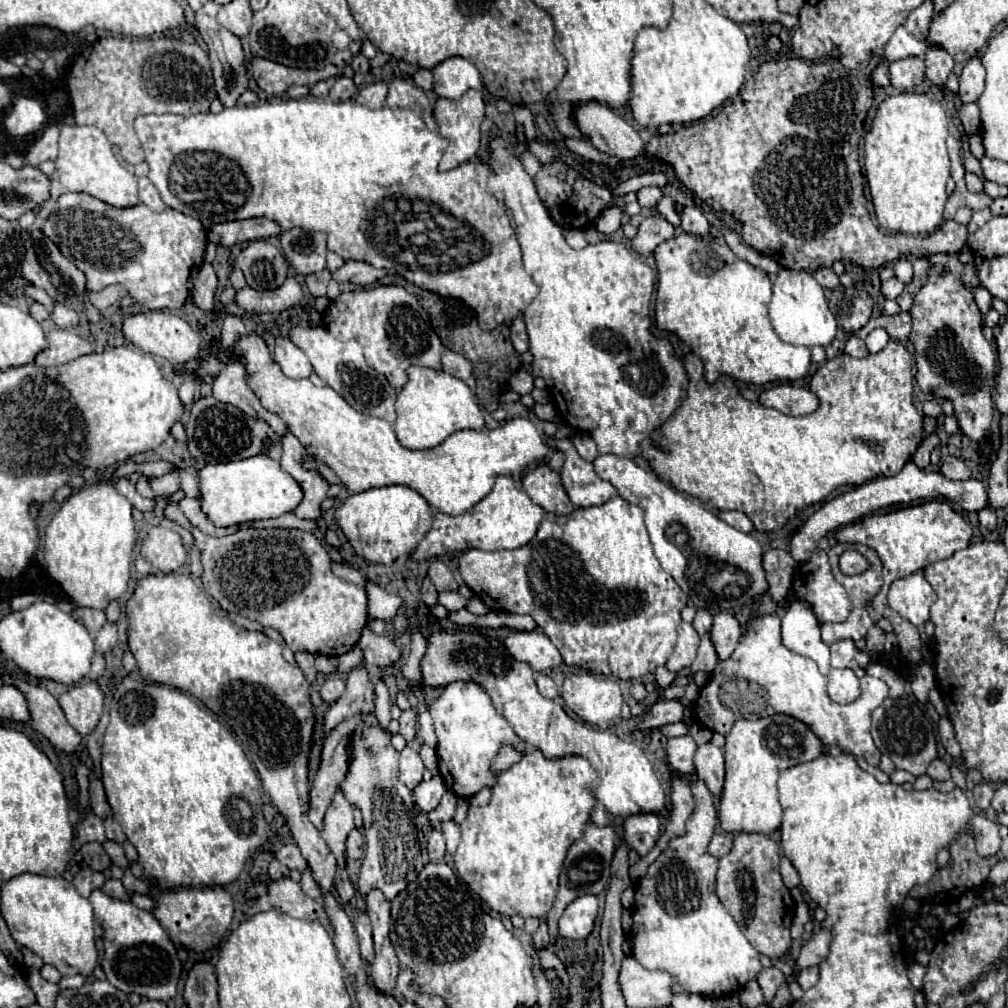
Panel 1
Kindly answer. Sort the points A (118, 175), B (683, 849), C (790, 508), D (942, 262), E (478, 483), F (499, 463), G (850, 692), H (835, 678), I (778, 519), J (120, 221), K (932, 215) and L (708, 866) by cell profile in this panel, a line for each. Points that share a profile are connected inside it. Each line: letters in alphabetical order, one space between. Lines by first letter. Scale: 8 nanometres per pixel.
A
B L
C I
D
E F
G H
J
K

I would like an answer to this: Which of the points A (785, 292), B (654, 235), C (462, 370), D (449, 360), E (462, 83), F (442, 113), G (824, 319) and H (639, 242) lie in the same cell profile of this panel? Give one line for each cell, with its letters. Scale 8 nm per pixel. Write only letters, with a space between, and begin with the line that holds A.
A G
B H
C D
E
F

